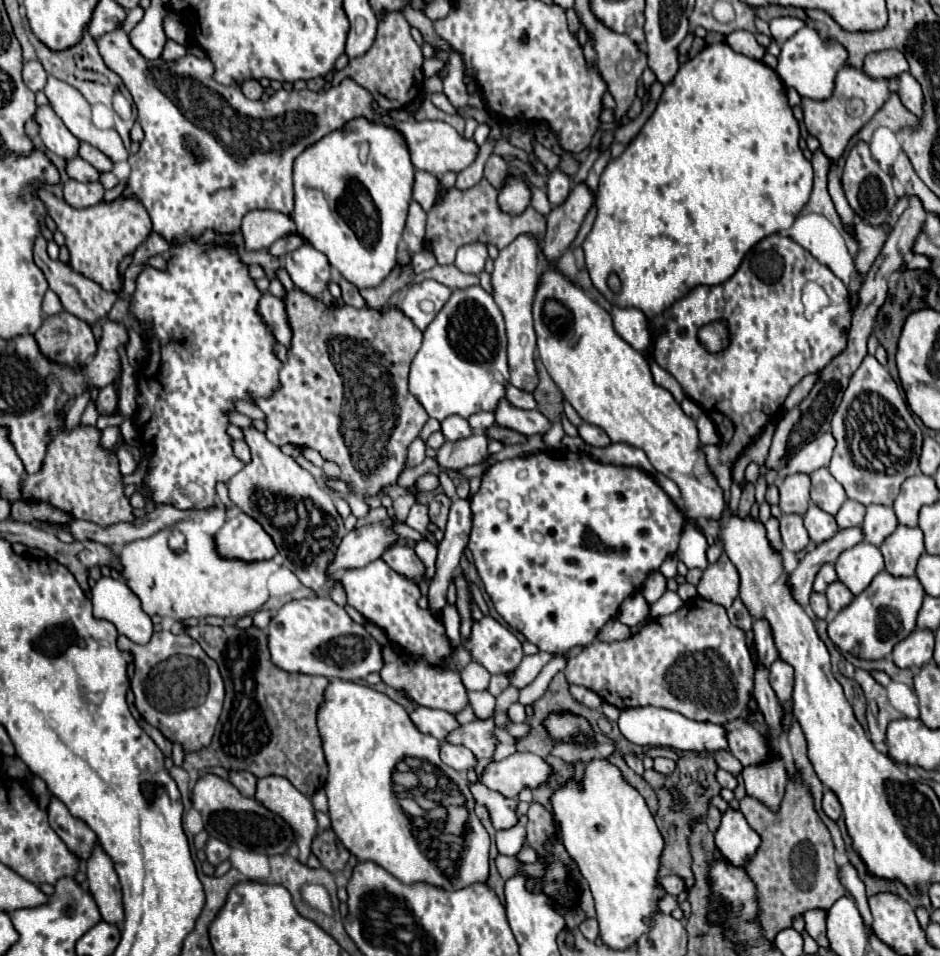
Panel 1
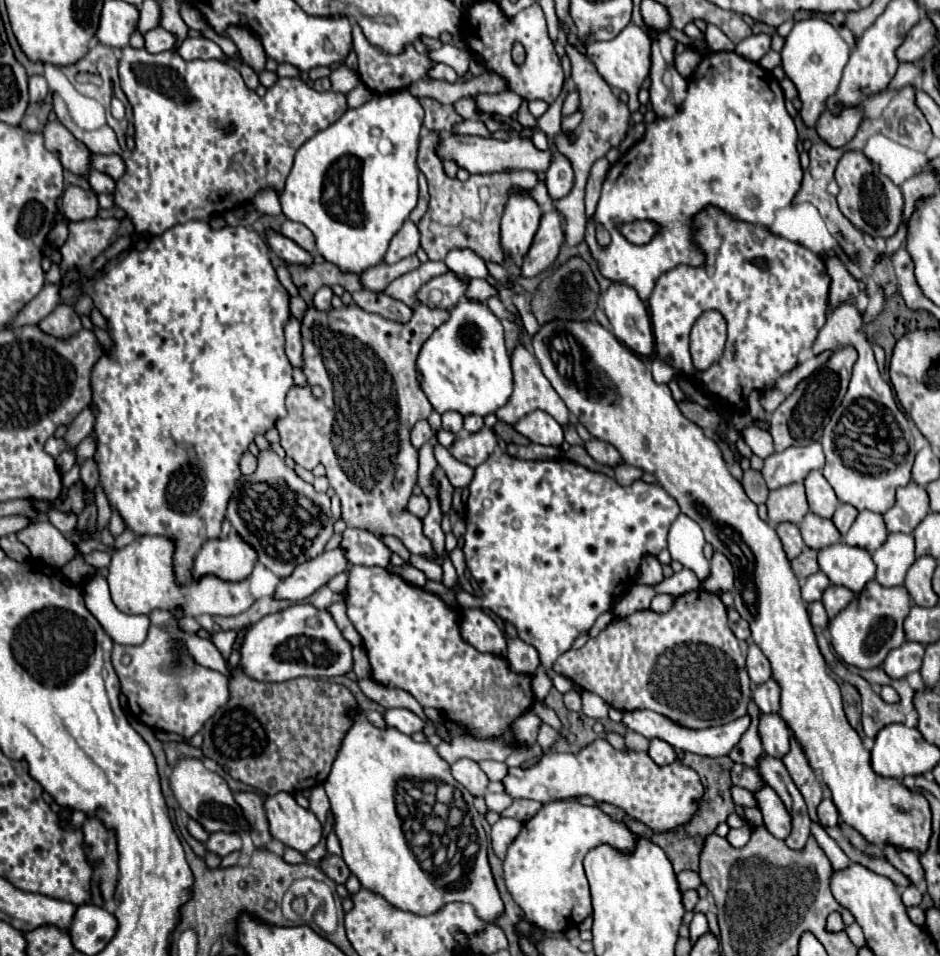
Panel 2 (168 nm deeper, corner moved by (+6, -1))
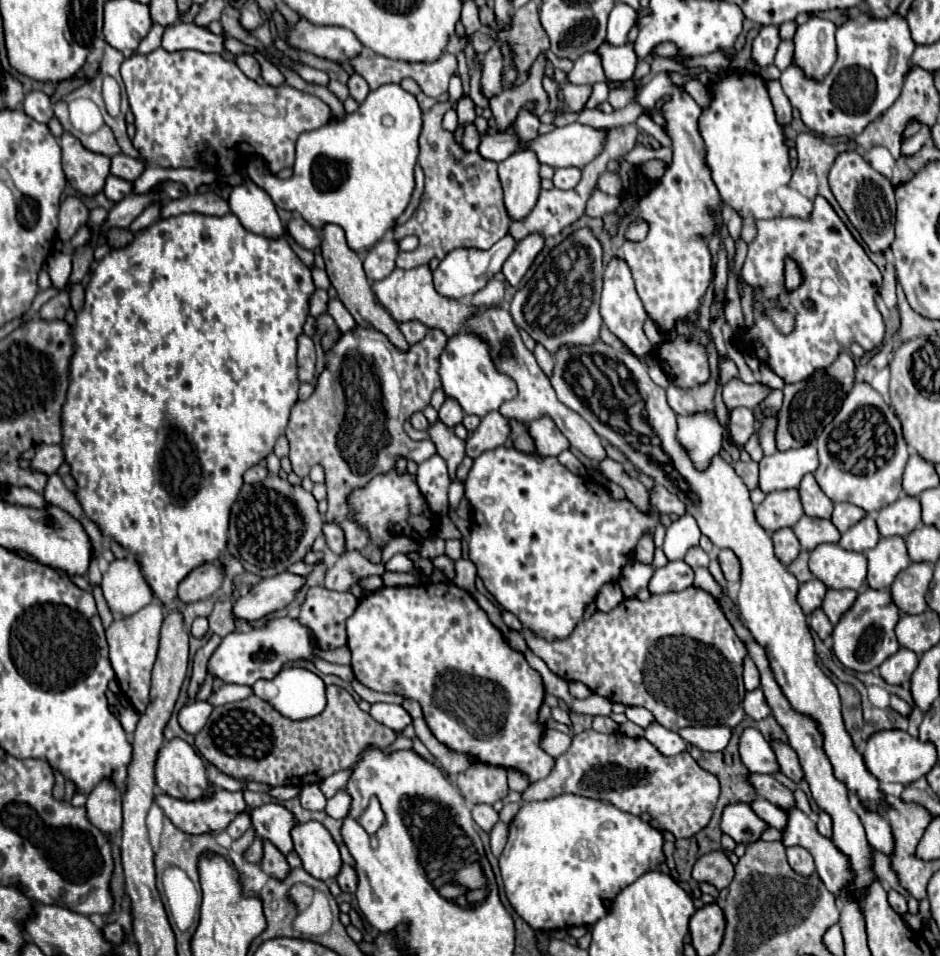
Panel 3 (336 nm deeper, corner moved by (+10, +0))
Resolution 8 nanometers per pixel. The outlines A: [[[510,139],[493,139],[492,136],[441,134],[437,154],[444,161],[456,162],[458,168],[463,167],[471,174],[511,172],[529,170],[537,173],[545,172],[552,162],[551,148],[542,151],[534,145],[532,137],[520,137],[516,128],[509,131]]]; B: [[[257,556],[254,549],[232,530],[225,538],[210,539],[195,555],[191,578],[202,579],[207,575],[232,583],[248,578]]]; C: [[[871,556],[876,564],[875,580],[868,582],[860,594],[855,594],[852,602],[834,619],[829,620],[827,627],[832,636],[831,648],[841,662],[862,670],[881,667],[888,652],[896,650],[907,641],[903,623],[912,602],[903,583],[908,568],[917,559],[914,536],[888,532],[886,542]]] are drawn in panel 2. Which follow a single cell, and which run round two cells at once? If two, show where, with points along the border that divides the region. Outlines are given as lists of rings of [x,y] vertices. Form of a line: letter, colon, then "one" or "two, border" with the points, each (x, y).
A: one
B: one
C: two, border (875, 580), (884, 586), (902, 586)

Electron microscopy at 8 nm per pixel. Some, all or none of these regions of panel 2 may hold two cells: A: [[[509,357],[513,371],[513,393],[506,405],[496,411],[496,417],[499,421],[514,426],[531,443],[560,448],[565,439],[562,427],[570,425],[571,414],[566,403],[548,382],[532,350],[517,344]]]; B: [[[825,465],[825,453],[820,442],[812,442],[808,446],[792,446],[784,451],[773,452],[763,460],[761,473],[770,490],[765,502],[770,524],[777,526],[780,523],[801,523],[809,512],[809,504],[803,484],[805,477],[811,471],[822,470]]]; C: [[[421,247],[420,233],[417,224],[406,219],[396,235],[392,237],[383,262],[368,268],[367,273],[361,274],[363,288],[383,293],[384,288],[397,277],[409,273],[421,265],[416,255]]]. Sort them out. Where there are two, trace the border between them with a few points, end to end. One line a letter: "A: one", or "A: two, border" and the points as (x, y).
A: two, border (514, 425), (525, 414), (532, 410), (540, 409), (545, 410), (561, 427)
B: two, border (802, 483), (791, 482), (770, 490)
C: two, border (415, 254), (400, 258), (392, 264), (383, 262)

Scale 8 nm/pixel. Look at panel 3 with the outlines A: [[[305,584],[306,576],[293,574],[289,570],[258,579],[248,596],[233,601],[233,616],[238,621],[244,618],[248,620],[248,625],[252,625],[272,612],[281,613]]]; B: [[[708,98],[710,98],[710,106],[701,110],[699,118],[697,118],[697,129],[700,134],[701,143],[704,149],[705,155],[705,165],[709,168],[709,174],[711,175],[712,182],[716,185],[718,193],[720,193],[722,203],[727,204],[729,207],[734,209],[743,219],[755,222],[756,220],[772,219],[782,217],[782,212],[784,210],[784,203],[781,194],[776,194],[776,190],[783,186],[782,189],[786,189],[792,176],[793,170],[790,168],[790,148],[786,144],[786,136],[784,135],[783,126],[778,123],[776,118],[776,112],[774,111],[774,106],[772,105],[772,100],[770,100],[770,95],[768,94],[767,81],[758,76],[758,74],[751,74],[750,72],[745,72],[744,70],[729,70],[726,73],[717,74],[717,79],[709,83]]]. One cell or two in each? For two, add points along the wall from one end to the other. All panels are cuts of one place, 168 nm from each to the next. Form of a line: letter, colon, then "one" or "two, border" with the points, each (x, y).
A: one
B: one

